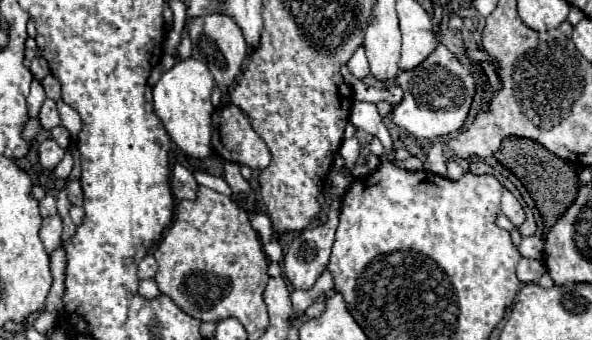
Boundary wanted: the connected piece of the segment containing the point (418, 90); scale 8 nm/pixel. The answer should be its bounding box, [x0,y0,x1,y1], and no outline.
[392,30,476,139]

